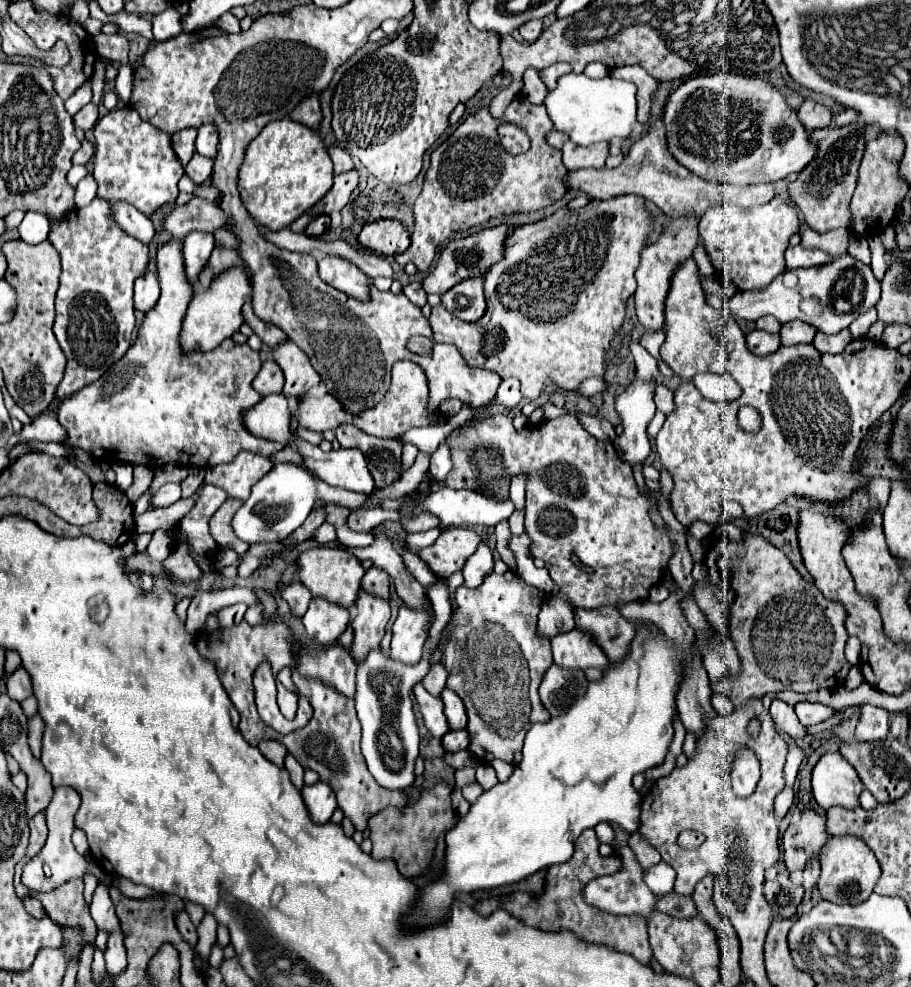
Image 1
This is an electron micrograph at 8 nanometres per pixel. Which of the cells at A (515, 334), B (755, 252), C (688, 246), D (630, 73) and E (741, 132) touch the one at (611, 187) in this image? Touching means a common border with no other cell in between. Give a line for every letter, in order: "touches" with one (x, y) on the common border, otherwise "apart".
A: touches (618, 196)
B: touches (707, 209)
C: touches (687, 213)
D: touches (650, 104)
E: touches (671, 152)

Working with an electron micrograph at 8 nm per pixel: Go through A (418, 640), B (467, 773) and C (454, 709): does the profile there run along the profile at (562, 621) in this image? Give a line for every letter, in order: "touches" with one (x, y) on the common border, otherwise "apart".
A: apart
B: apart
C: apart

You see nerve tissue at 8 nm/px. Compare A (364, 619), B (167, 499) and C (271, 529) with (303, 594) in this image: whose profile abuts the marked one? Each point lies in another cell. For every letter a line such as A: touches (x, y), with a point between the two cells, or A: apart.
A: apart
B: apart
C: apart

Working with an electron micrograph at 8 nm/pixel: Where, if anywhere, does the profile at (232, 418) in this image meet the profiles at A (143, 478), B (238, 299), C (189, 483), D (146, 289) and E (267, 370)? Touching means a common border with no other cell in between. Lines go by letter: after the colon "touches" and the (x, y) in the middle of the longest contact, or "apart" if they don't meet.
A: touches (145, 465)
B: touches (181, 329)
C: touches (197, 467)
D: touches (159, 294)
E: touches (253, 380)

